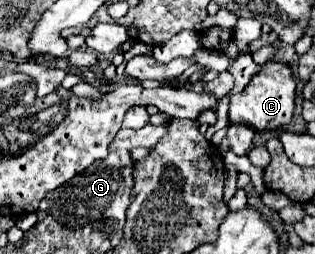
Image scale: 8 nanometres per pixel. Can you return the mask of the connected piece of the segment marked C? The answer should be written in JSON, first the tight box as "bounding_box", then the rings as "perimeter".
{"bounding_box":[229,61,295,131],"perimeter":[[[267,61],[251,83],[237,95],[231,95],[229,123],[247,125],[255,131],[275,131],[285,127],[295,115],[295,79],[287,63]]]}

